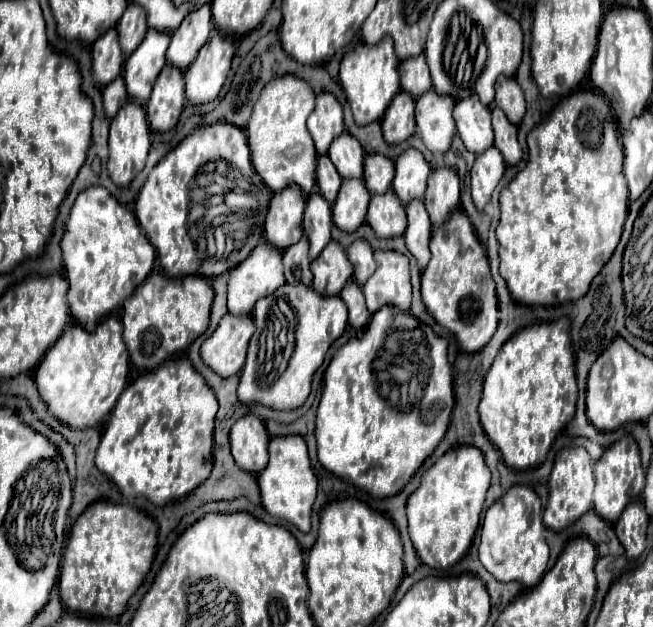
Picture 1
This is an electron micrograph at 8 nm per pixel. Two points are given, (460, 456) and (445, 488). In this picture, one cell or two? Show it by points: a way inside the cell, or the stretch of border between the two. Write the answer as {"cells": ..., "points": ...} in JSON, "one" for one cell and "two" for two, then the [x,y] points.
{"cells":"one","points":[[456,468]]}

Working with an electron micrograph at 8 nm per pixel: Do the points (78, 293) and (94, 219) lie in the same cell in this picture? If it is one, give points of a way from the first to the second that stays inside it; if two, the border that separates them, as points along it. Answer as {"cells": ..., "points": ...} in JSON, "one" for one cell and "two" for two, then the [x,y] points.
{"cells":"one","points":[[95,269]]}

